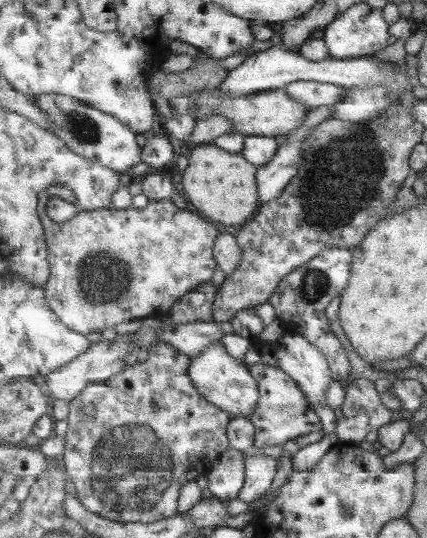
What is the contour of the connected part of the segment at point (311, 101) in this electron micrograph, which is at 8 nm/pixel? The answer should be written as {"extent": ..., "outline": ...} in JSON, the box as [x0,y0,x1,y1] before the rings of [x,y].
{"extent":[286,81,346,108],"outline":[[[314,81],[293,82],[286,87],[287,94],[295,100],[305,100],[307,108],[332,106],[339,103],[346,89],[335,84]]]}

